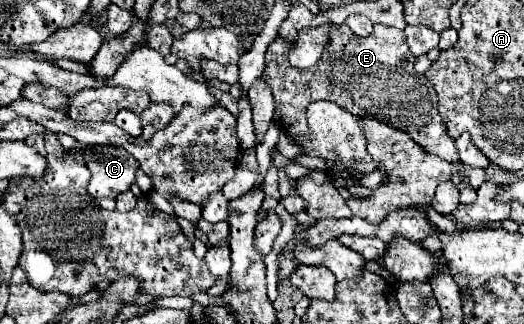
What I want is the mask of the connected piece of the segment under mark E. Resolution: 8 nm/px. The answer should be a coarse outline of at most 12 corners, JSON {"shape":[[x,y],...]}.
{"shape":[[331,24],[317,66],[277,36],[265,80],[291,138],[311,102],[407,132],[461,162],[403,30]]}

